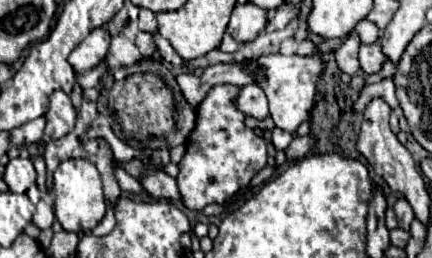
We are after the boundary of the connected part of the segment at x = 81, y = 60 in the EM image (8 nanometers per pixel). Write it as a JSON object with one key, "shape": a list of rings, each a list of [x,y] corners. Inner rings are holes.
{"shape":[[[94,28],[68,56],[68,62],[76,72],[84,72],[94,68],[98,62],[104,60],[110,48],[110,34],[104,28]]]}

